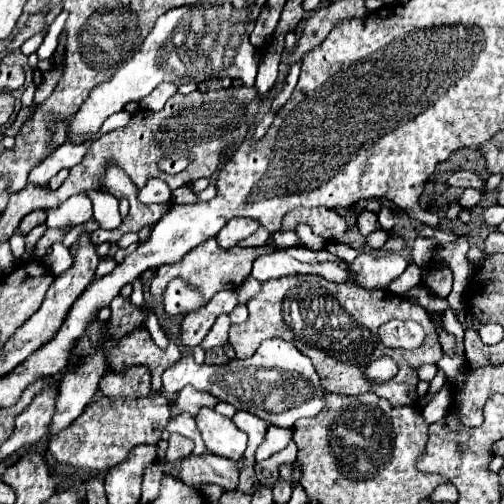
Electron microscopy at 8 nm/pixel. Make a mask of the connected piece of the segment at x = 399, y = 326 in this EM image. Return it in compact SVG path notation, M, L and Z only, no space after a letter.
M390 320L380 326L380 340L388 348L400 348L400 350L412 350L418 348L422 342L422 330L416 322L402 322L402 320Z

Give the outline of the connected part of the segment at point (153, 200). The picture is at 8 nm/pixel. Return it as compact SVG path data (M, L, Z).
M152 178L140 192L138 192L138 202L150 206L150 204L166 204L166 202L172 202L172 192L170 188L158 180L158 178Z

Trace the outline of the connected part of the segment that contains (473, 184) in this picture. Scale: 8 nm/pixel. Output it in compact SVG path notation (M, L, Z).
M466 170L454 172L454 174L450 176L448 184L454 184L454 186L462 188L476 188L476 190L480 190L480 192L486 188L486 182L484 182L482 178L478 180L478 176L476 174Z

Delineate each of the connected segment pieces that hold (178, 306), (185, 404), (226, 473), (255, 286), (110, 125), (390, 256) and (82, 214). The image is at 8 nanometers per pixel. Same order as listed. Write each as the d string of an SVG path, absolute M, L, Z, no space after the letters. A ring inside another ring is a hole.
M180 278L172 280L164 292L164 310L168 314L182 314L182 312L198 310L202 306L204 306L202 296L194 288L186 286Z
M186 386L178 392L174 404L172 404L172 416L178 416L182 412L188 412L192 416L198 414L200 408L214 408L218 404L218 400L212 396L212 394L206 394L206 392L200 392L196 390L194 386Z
M190 454L180 470L180 480L186 486L200 486L206 482L214 482L220 484L224 490L236 490L238 462L214 454L204 454L200 458Z
M246 278L246 282L242 282L242 286L238 286L238 304L246 304L250 298L254 298L254 294L258 294L258 290L262 290L264 282L260 284L256 278Z
M118 112L118 114L114 114L114 116L110 116L104 124L102 124L102 128L98 130L98 136L102 136L102 134L108 134L108 132L112 132L112 130L118 130L118 128L122 128L122 126L126 126L128 124L128 120L130 120L130 114L128 112Z
M380 250L362 252L356 256L354 262L348 264L354 282L366 290L388 288L388 284L402 276L406 266L408 260L402 258L398 252L388 252L380 256Z
M76 194L70 200L66 200L62 206L48 210L46 224L48 228L72 228L76 224L84 224L92 218L92 202L88 200L88 194Z

